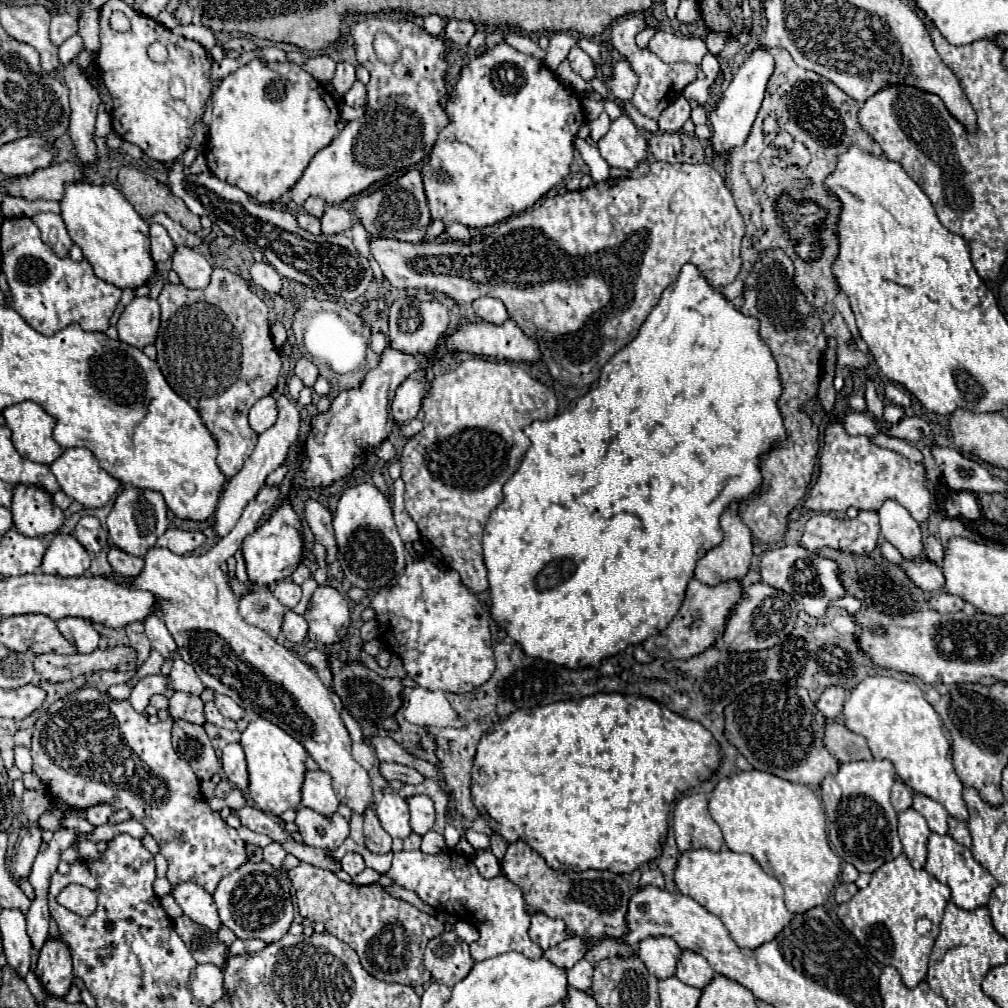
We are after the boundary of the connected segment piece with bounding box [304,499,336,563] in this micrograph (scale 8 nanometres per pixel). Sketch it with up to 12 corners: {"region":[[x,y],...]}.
{"region":[[316,499],[304,501],[304,519],[336,561],[332,515]]}

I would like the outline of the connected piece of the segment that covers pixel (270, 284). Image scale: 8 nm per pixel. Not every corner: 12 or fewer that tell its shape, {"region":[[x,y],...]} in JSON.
{"region":[[254,263],[250,277],[268,293],[282,289],[282,279],[268,263]]}

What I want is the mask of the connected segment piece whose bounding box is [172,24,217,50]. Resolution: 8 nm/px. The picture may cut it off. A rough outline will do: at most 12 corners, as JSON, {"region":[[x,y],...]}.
{"region":[[201,24],[178,25],[172,32],[198,41],[206,50],[217,45]]}

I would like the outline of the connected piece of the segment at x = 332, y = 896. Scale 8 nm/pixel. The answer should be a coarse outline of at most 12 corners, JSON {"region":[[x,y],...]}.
{"region":[[304,861],[300,915],[348,943],[370,975],[430,981],[436,917],[380,885]]}

